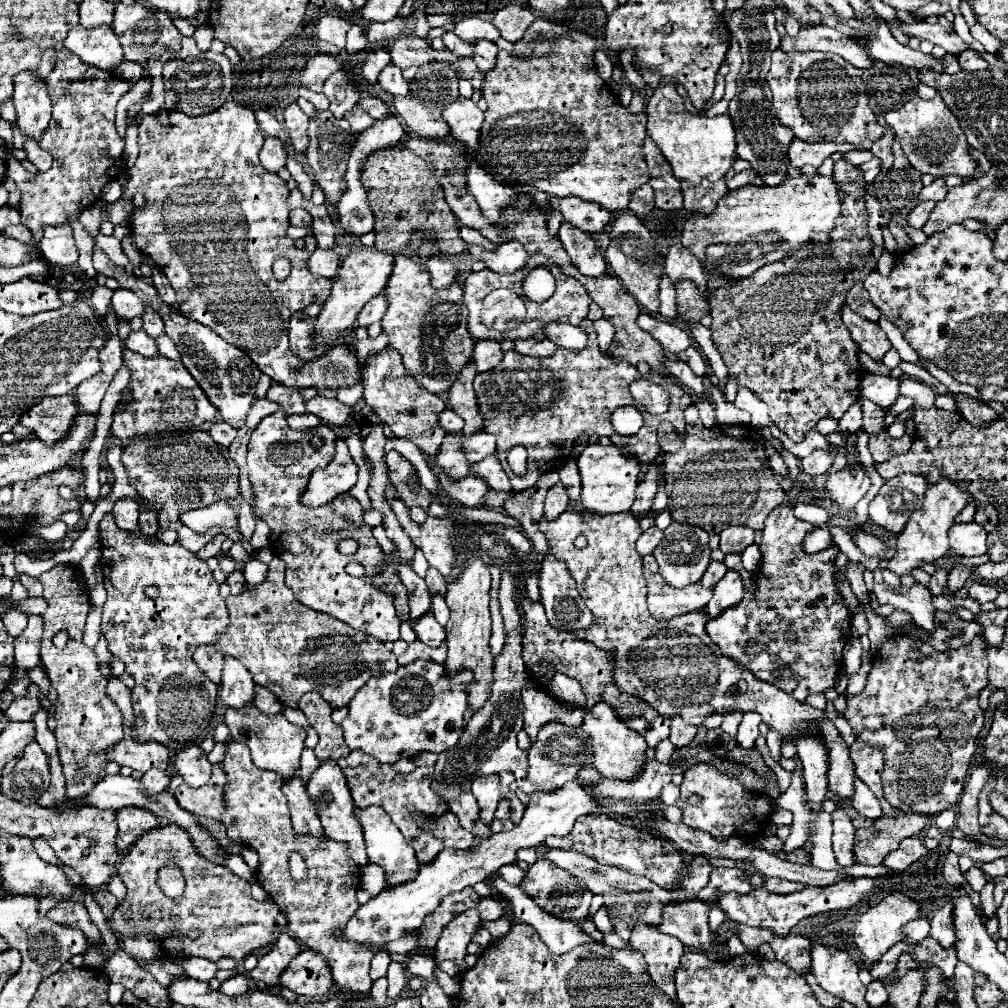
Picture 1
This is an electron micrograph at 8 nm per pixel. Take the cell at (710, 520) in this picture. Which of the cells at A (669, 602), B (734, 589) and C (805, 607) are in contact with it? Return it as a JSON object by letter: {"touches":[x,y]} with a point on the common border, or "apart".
{"A":"apart","B":"apart","C":{"touches":[782,504]}}

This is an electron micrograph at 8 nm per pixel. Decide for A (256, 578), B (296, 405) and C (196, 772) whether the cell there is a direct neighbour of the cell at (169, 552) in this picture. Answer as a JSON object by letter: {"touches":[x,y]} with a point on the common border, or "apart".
{"A":"apart","B":"apart","C":{"touches":[185,747]}}

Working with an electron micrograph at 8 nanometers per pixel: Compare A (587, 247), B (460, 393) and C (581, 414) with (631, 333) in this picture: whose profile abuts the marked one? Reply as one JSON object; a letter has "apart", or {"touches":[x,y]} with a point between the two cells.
{"A":{"touches":[599,275]},"B":"apart","C":{"touches":[621,359]}}

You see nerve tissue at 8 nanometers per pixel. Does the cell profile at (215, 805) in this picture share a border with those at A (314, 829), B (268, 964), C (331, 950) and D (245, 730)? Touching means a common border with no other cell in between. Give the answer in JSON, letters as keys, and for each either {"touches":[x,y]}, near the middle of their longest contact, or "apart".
{"A":"apart","B":"apart","C":{"touches":[223,790]},"D":"apart"}

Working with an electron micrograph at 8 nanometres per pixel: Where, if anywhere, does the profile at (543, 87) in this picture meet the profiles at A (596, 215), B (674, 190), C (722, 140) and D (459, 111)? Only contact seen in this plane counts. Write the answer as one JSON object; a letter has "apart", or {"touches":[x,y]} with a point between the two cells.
{"A":{"touches":[585,200]},"B":{"touches":[646,160]},"C":{"touches":[647,123]},"D":{"touches":[480,131]}}

